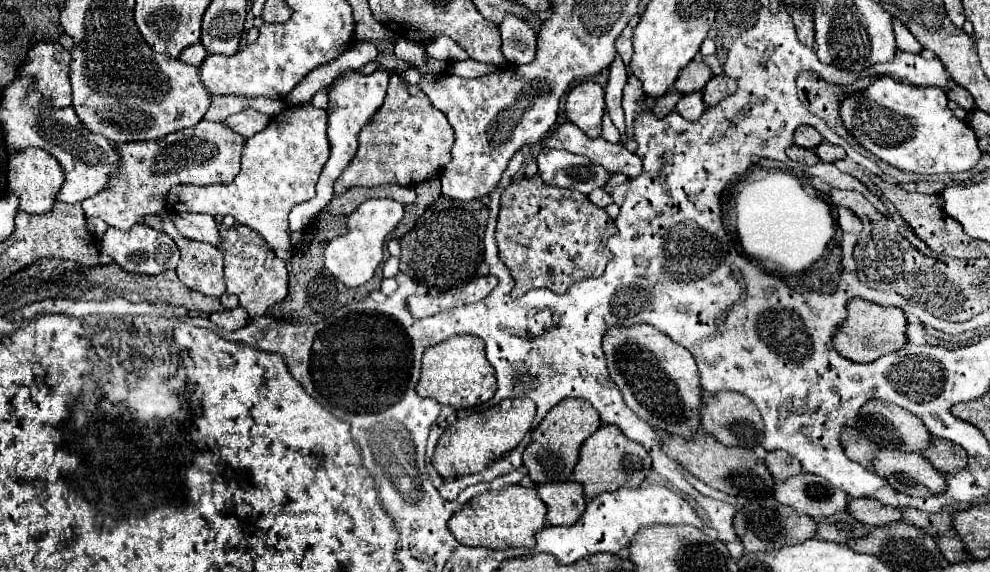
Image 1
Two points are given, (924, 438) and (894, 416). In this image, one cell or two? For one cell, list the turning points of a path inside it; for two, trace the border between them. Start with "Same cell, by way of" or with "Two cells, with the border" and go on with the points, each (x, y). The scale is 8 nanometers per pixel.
Same cell, by way of (910, 425)

